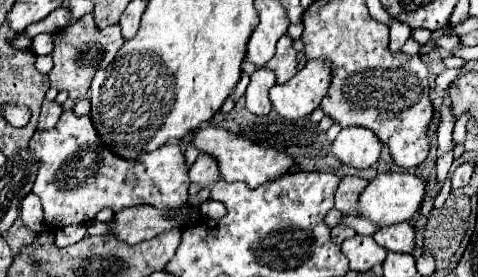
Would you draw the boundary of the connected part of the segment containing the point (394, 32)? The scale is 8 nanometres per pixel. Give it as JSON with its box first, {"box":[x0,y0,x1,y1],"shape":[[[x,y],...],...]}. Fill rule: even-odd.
{"box":[389,20,411,52],"shape":[[[391,20],[389,22],[389,30],[391,30],[391,50],[399,52],[399,48],[405,44],[405,40],[411,34],[411,28],[401,24],[401,22],[397,22],[397,20]]]}

